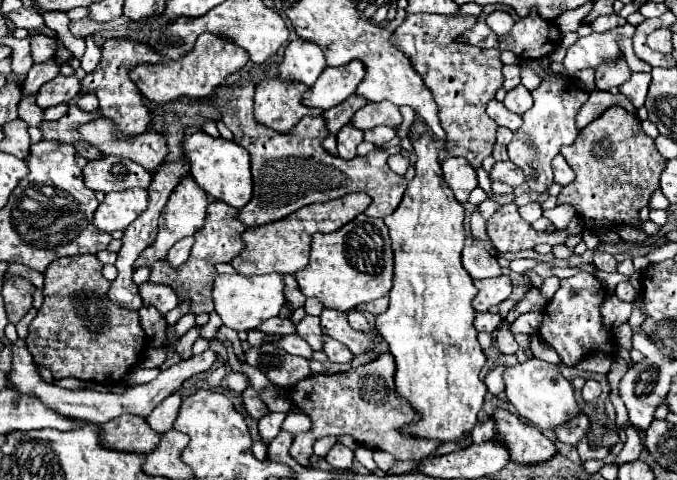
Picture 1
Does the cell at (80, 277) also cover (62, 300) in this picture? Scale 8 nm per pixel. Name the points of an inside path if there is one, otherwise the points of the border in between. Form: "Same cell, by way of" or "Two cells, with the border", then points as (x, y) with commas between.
Same cell, by way of (77, 293)

